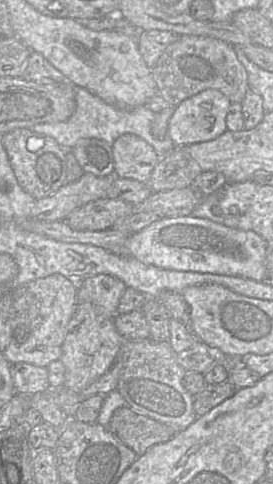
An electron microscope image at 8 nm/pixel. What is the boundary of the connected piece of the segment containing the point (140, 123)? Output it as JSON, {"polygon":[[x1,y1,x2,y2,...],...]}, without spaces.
{"polygon":[[74,86,74,93,76,109,68,120,36,124,29,129,34,133,54,138,66,150,71,150,80,139,84,138,99,139,112,145,119,136,125,133,135,134,144,139,155,149,159,156,165,155,175,147,168,135,162,139,153,135,152,125,156,113,149,110,145,105,132,109,118,108,79,86]]}

